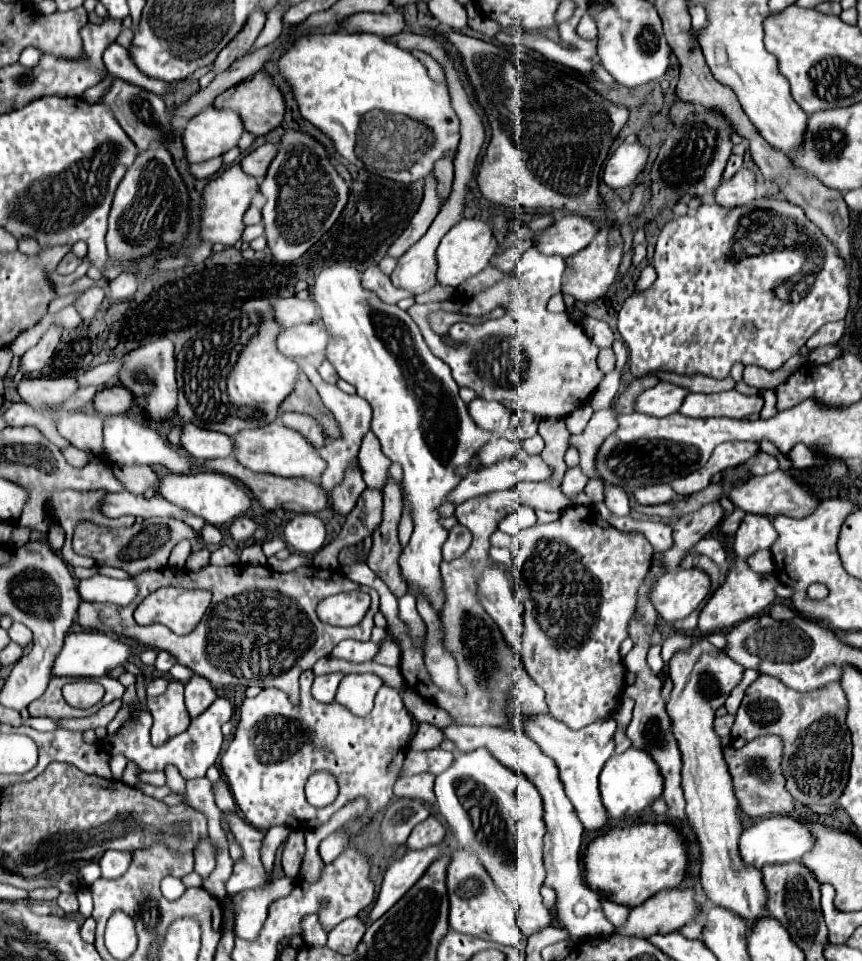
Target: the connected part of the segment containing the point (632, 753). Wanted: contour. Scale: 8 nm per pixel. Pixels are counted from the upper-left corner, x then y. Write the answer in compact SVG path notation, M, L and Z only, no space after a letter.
M630 747L622 755L612 755L610 763L606 763L602 769L600 793L602 803L614 821L634 817L640 811L648 809L662 795L662 775L658 775L658 767L654 767L654 761L646 757L644 751Z

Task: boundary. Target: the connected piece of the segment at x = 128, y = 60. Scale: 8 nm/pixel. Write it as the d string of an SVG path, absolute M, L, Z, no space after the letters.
M112 43L106 51L104 51L104 65L108 69L110 75L114 75L116 79L122 79L126 83L132 83L136 87L142 87L150 93L156 93L160 97L166 97L172 89L170 83L160 81L160 79L152 79L148 75L144 75L142 71L138 71L136 63L132 61L132 55L128 49L124 49L118 43Z

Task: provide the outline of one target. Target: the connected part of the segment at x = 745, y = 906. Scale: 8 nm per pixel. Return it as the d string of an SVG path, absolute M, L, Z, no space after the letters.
M706 639L674 653L668 667L670 679L674 683L668 701L668 715L672 719L672 731L684 763L682 789L686 797L686 815L702 849L700 881L712 905L736 913L746 921L746 927L752 929L758 919L768 917L768 893L762 883L762 871L746 865L740 857L738 841L744 831L740 819L740 803L734 795L720 735L714 731L714 711L724 705L730 691L740 683L744 667L722 655L722 651L714 649Z

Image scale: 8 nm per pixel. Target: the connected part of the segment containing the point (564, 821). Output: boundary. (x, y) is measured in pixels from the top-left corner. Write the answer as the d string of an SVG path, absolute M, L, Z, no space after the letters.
M452 725L444 729L446 739L454 741L460 751L474 751L478 747L486 747L500 763L506 767L526 775L534 787L538 789L542 803L544 803L544 823L546 823L546 835L544 835L544 867L546 867L546 885L554 887L558 893L558 921L570 931L572 941L578 939L590 939L590 937L606 937L614 933L614 925L606 919L600 895L590 891L590 887L582 885L578 859L580 859L580 845L582 845L582 823L574 815L574 807L570 799L564 793L562 781L558 779L558 767L556 763L544 755L544 751L526 735L514 731L514 729L502 729L502 727L472 727L472 725Z

